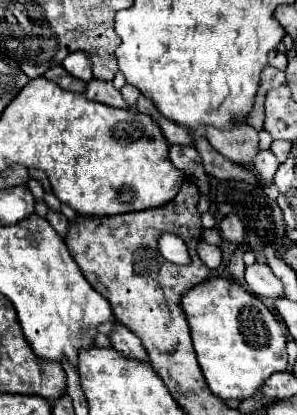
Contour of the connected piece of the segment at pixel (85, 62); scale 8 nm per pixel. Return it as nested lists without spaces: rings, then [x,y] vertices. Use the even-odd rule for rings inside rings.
[[[75,52],[75,54],[69,54],[65,60],[63,60],[63,66],[65,66],[65,70],[71,74],[71,76],[75,76],[75,78],[81,78],[81,80],[85,80],[85,82],[89,82],[91,78],[93,78],[93,74],[91,74],[91,60],[89,60],[89,56],[87,54],[83,54],[83,52]]]

